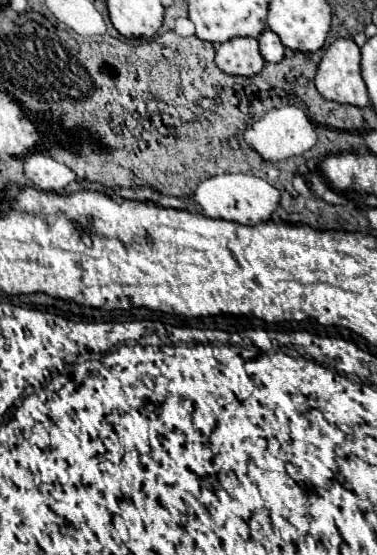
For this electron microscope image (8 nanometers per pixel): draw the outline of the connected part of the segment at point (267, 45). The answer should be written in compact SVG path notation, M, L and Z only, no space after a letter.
M265 29L259 37L259 51L267 63L279 63L283 59L285 47L271 29Z

